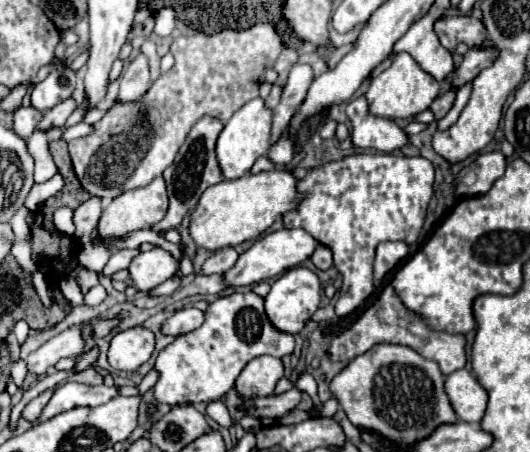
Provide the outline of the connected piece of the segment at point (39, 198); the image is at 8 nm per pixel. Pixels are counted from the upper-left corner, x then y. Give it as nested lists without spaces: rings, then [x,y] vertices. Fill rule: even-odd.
[[[56,174],[52,180],[48,180],[48,182],[44,182],[44,184],[34,184],[34,188],[32,188],[30,194],[28,194],[26,208],[36,212],[38,208],[42,208],[42,204],[44,204],[50,196],[54,196],[56,192],[60,192],[62,186],[64,186],[64,180],[62,180],[60,174]]]

